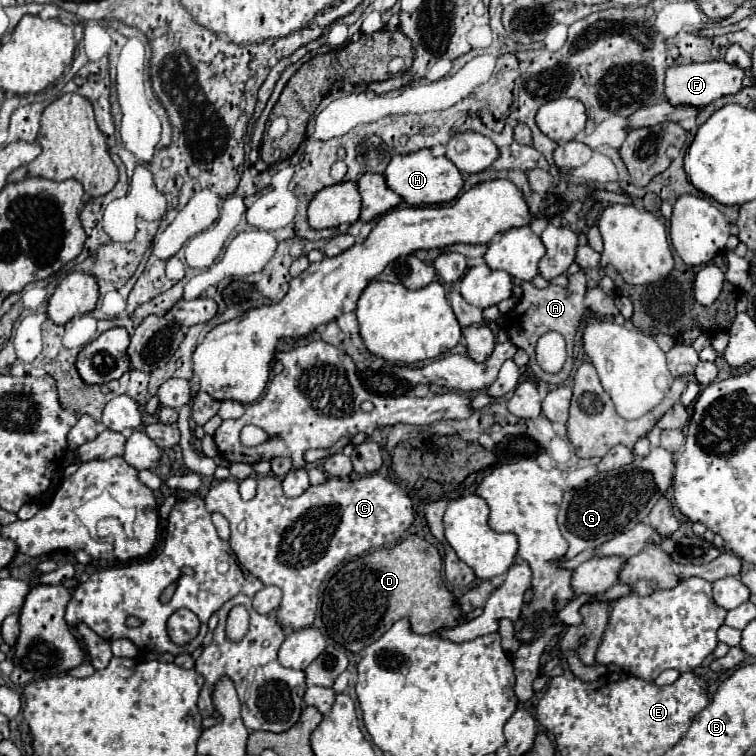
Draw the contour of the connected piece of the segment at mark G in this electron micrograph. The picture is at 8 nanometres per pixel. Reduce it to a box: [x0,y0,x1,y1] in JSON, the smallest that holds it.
[558,448,674,558]

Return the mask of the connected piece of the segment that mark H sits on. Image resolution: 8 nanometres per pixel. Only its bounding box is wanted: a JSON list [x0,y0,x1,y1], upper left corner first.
[384,150,464,206]

